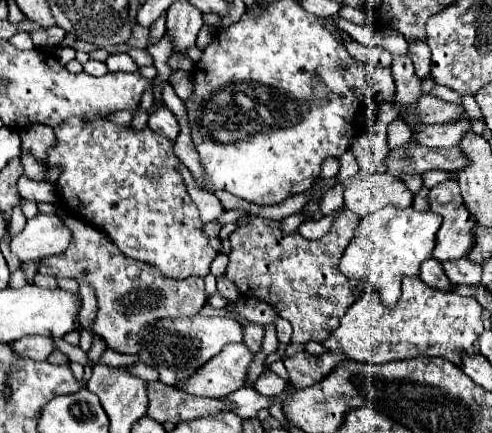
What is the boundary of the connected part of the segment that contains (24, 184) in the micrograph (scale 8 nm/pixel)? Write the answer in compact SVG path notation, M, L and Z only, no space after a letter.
M25 173L19 177L17 187L19 187L19 193L21 193L27 201L29 201L29 199L31 199L31 201L37 201L37 203L41 203L41 201L55 203L55 201L57 201L55 185L51 185L51 183L47 183L47 181L43 181L43 183L31 181Z

